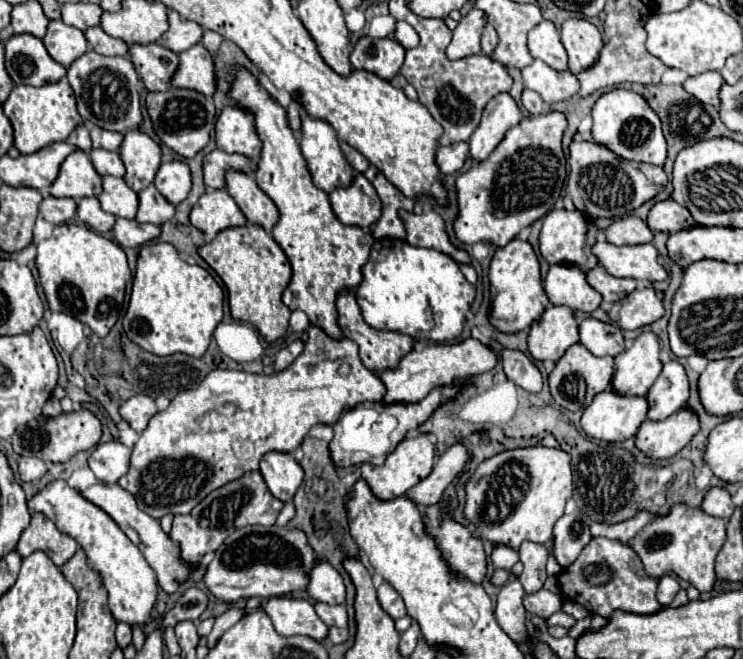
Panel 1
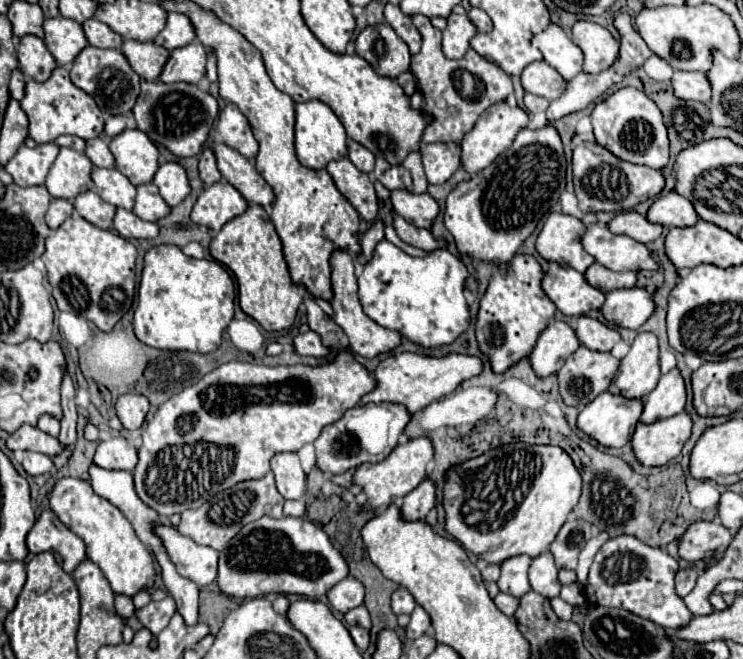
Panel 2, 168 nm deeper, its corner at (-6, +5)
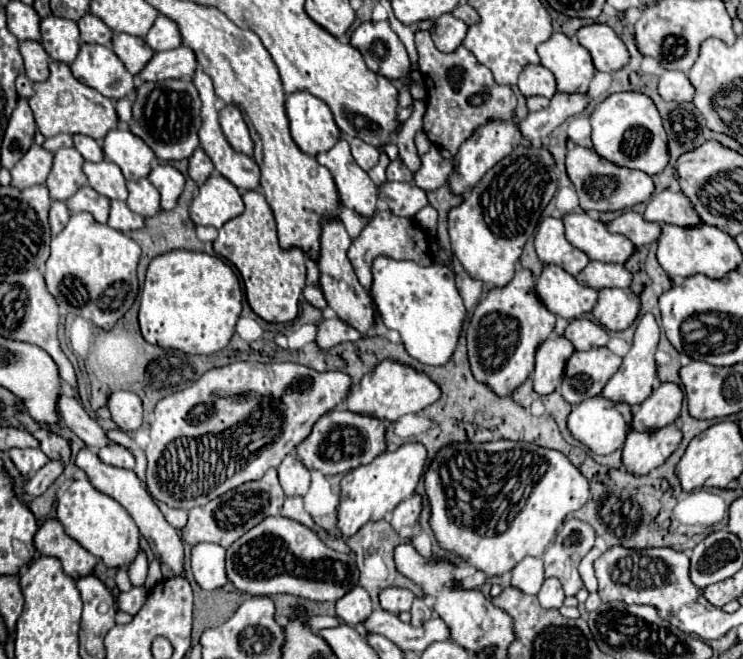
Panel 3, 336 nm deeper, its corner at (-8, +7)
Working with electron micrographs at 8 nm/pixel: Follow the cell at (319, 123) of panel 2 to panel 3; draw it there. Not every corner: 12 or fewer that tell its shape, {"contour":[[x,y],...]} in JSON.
{"contour":[[287,95],[293,141],[311,157],[341,137],[329,107]]}

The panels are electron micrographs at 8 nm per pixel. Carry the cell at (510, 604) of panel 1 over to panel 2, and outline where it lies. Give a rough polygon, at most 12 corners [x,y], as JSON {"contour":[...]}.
{"contour":[[499,593],[493,601],[499,611],[513,619],[519,599]]}

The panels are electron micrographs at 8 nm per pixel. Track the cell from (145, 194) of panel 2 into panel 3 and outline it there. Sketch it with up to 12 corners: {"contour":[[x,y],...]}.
{"contour":[[149,179],[127,181],[127,207],[141,217],[161,211]]}

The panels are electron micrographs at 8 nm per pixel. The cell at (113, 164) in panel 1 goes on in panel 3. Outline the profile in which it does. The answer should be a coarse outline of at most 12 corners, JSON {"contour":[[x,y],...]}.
{"contour":[[73,135],[85,161],[105,159],[103,149],[87,135]]}

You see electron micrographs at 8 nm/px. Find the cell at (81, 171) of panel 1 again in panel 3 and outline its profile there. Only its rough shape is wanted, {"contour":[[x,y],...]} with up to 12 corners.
{"contour":[[63,147],[53,157],[47,189],[67,201],[87,183],[83,157]]}

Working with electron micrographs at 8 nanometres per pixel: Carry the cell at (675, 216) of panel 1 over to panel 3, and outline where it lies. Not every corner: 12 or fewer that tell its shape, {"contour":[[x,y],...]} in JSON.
{"contour":[[681,191],[651,197],[645,221],[679,227],[701,225]]}

